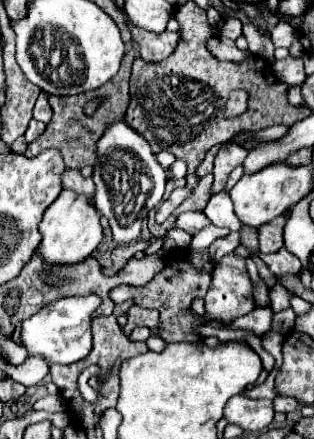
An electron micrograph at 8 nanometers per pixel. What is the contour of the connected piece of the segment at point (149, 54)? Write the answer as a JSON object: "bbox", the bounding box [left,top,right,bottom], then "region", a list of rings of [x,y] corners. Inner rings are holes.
{"bbox":[130,25,180,61],"region":[[[130,25],[132,37],[140,43],[140,57],[144,61],[162,61],[166,59],[178,45],[180,35],[178,33],[170,33],[170,31],[162,31],[162,33],[150,33],[143,29],[136,29]]]}

